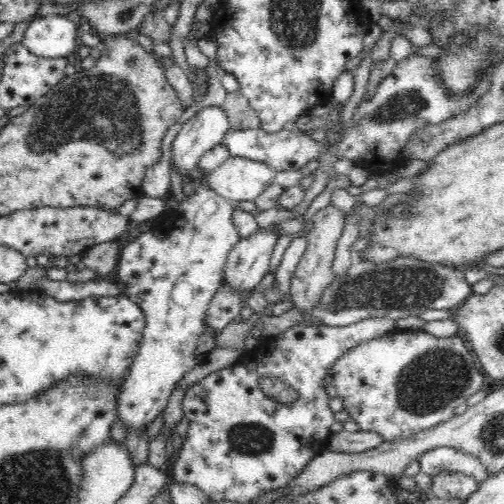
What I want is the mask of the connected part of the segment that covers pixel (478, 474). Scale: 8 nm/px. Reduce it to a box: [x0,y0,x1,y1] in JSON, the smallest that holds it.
[417,447,489,484]

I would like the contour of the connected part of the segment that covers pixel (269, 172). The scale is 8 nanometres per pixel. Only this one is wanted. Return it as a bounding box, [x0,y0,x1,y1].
[205,157,277,202]

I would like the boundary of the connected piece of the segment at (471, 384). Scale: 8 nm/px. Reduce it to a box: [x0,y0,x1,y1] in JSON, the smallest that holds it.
[324,330,488,442]

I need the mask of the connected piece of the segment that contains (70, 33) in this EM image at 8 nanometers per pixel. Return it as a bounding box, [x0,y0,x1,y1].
[22,15,79,58]

